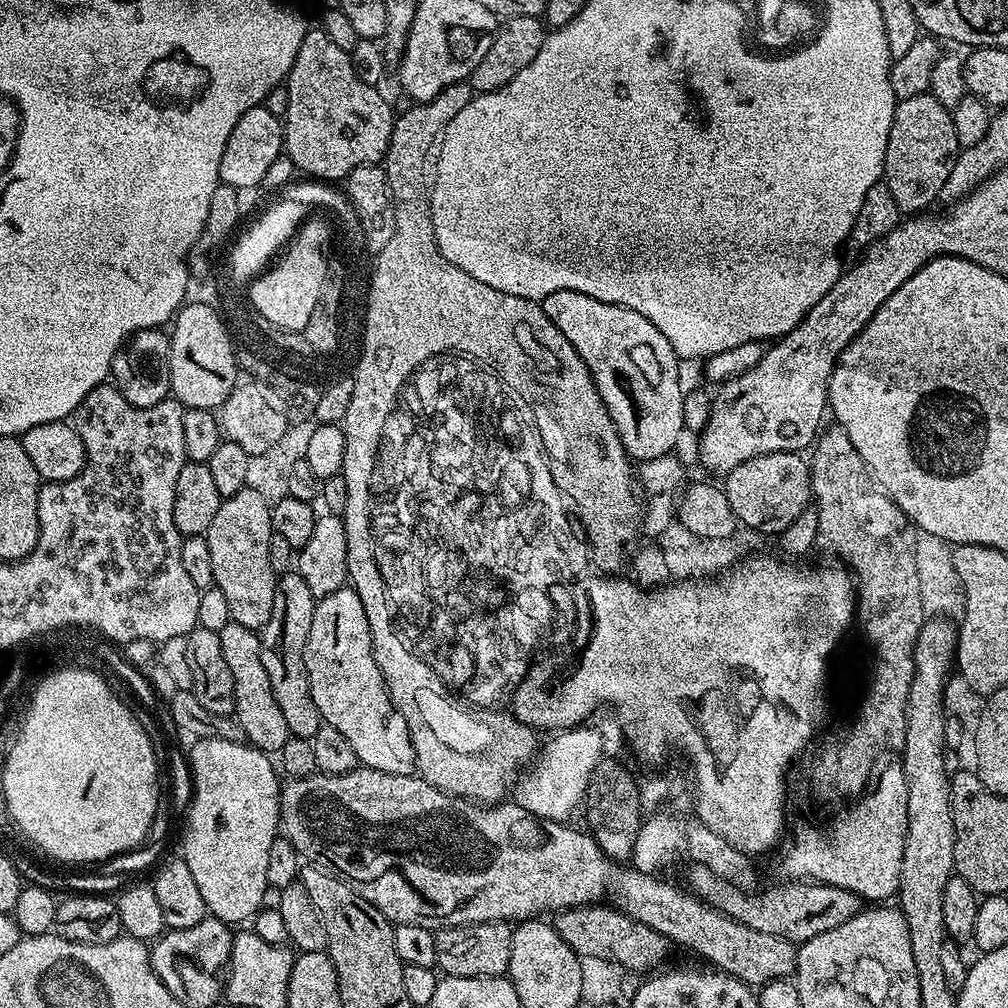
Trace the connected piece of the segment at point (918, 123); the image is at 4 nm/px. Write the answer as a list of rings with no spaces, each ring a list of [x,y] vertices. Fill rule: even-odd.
[[[925,94],[897,103],[886,142],[882,182],[888,187],[890,194],[894,194],[894,202],[900,207],[901,213],[920,214],[931,209],[928,207],[940,200],[942,186],[946,186],[946,178],[950,178],[950,170],[954,170],[954,162],[961,151],[958,134],[954,134],[954,118],[950,109],[942,106],[942,102],[938,102],[930,94]]]

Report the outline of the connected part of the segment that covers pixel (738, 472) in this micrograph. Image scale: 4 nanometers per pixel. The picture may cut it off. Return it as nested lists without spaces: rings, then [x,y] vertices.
[[[800,452],[762,454],[734,466],[723,477],[722,489],[737,521],[756,532],[779,534],[809,511],[812,494],[812,473],[807,459]]]

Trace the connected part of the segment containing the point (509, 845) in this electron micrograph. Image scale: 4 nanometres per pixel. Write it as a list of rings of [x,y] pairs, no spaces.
[[[357,766],[341,776],[327,776],[325,772],[316,772],[311,776],[298,777],[296,779],[285,779],[280,785],[280,826],[283,839],[290,841],[294,850],[307,863],[317,864],[325,868],[330,874],[337,876],[350,890],[354,890],[370,906],[377,908],[387,920],[393,925],[409,924],[410,926],[426,926],[433,930],[442,928],[453,928],[454,926],[466,926],[467,924],[491,924],[493,922],[519,922],[543,917],[544,912],[555,914],[563,912],[566,908],[579,908],[582,904],[595,904],[600,901],[611,902],[621,912],[630,918],[650,926],[650,930],[658,930],[673,945],[689,948],[702,956],[703,961],[709,962],[714,968],[722,972],[729,972],[736,976],[742,983],[749,986],[763,986],[777,978],[788,978],[796,971],[797,945],[787,941],[786,938],[774,934],[763,933],[760,930],[751,929],[750,926],[742,925],[732,920],[722,911],[705,903],[698,896],[689,891],[683,892],[664,880],[656,880],[655,875],[639,872],[635,866],[625,866],[617,860],[612,860],[600,848],[595,838],[587,831],[579,832],[576,828],[567,828],[568,824],[555,820],[541,820],[534,813],[528,813],[522,806],[515,802],[497,802],[491,806],[485,806],[474,800],[466,800],[463,796],[451,796],[449,792],[438,790],[430,786],[418,774],[403,776],[402,774],[386,774],[382,770]]]

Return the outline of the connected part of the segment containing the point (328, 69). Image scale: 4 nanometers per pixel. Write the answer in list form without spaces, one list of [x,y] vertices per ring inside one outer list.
[[[310,30],[298,46],[298,54],[287,74],[289,108],[282,117],[284,126],[284,152],[295,167],[305,172],[305,177],[320,182],[340,182],[348,177],[350,170],[363,164],[380,164],[390,146],[394,111],[379,96],[377,89],[362,82],[354,74],[349,53],[334,46],[322,30]]]

